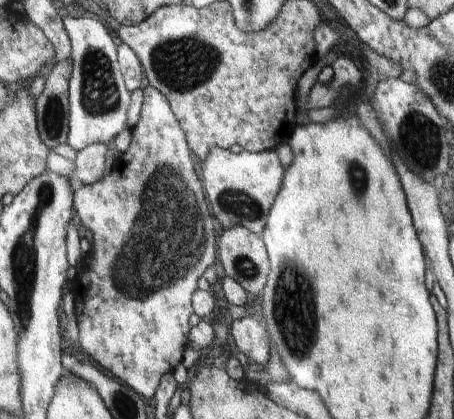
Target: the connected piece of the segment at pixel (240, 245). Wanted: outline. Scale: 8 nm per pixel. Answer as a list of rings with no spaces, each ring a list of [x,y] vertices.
[[[247,228],[223,230],[221,234],[217,234],[217,258],[225,270],[225,276],[235,280],[245,292],[253,296],[261,292],[261,288],[265,286],[267,274],[269,274],[267,272],[269,258],[267,258],[267,250],[263,248],[263,240],[257,234],[249,232]]]

